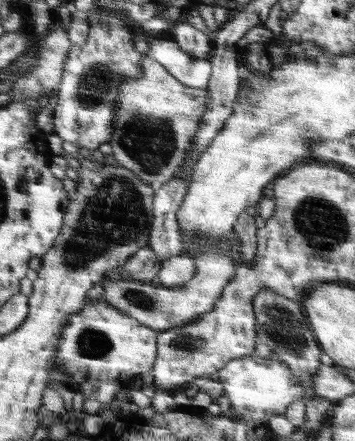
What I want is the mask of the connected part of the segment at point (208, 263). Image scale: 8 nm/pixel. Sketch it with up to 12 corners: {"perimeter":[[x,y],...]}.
{"perimeter":[[184,239],[184,286],[105,280],[102,297],[161,332],[199,321],[235,273],[216,245]]}

